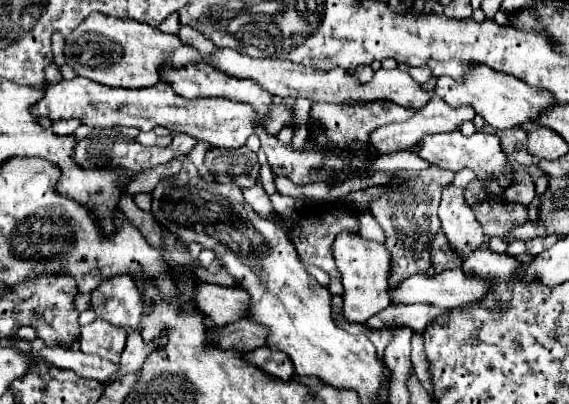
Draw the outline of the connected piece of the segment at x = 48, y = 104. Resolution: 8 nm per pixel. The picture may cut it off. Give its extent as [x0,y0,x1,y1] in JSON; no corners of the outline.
[31,76,259,148]

